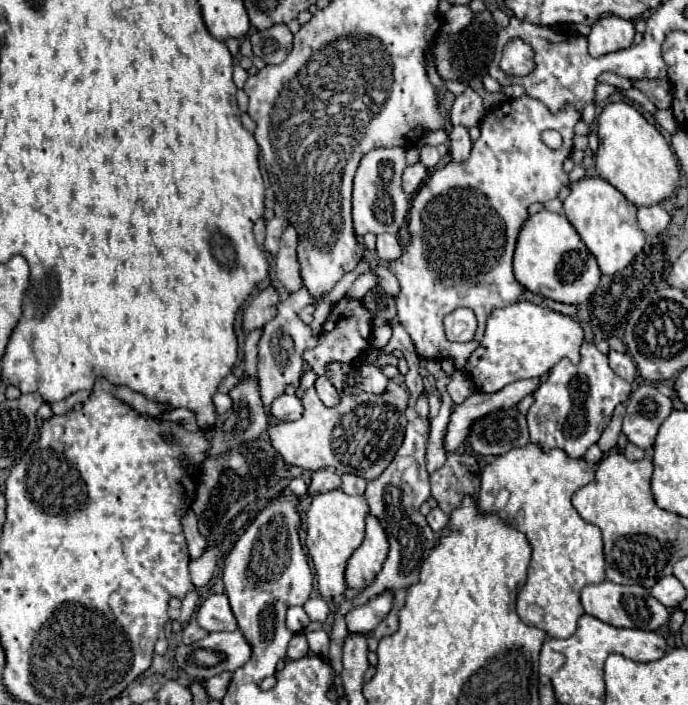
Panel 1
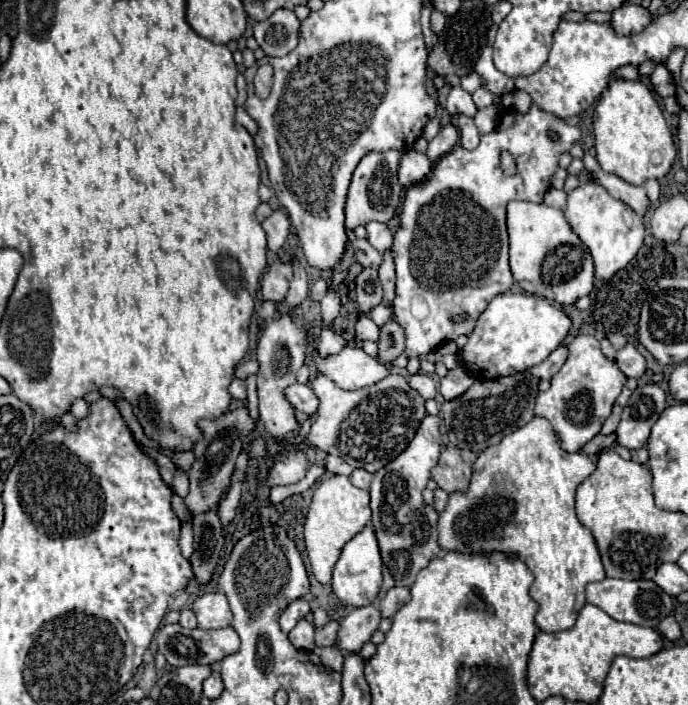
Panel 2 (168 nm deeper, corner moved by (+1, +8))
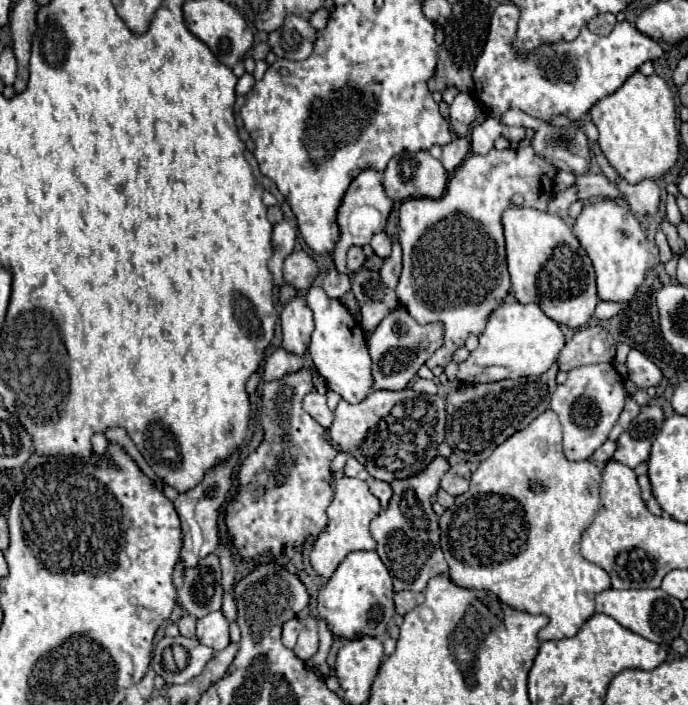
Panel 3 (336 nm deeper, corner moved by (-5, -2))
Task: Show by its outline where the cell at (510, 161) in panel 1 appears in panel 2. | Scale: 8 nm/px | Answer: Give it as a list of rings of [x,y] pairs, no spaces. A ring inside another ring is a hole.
[[[532,104],[528,112],[502,110],[502,112],[500,112],[500,124],[498,124],[490,134],[482,134],[482,136],[480,136],[478,148],[474,148],[474,150],[464,150],[464,148],[460,148],[460,146],[458,146],[458,148],[452,148],[446,156],[442,156],[442,158],[436,162],[434,170],[430,172],[430,176],[428,176],[426,180],[418,182],[418,184],[414,184],[414,186],[410,186],[410,188],[406,190],[404,208],[402,208],[402,212],[400,212],[402,224],[400,224],[400,230],[394,234],[392,256],[394,256],[394,262],[396,262],[396,298],[394,298],[394,314],[396,314],[396,318],[398,318],[398,324],[402,324],[404,332],[406,332],[406,354],[408,354],[408,356],[422,356],[422,354],[428,354],[430,350],[436,350],[438,346],[442,346],[446,340],[456,340],[456,338],[462,336],[462,334],[470,336],[472,330],[474,330],[474,326],[476,326],[478,316],[484,312],[484,308],[488,306],[488,302],[490,302],[494,296],[498,296],[498,294],[502,294],[502,292],[508,292],[508,290],[512,288],[514,276],[512,276],[510,266],[508,266],[506,206],[508,206],[510,200],[542,202],[544,192],[552,186],[552,176],[554,176],[554,172],[558,170],[558,158],[560,158],[560,154],[562,154],[562,152],[568,152],[568,150],[572,148],[572,144],[578,142],[578,140],[580,140],[580,128],[578,128],[578,126],[566,124],[562,118],[558,118],[558,116],[554,116],[554,114],[550,114],[550,112],[542,110],[542,108],[538,108],[536,104]],[[558,124],[562,124],[562,138],[554,142],[554,140],[548,138],[546,130],[548,130],[548,128],[558,130]],[[504,150],[508,150],[508,152],[514,156],[514,160],[516,160],[516,172],[514,172],[512,176],[506,176],[504,170],[502,170],[502,152],[504,152]],[[452,314],[466,314],[468,318],[466,318],[464,322],[460,322],[460,324],[452,324],[452,320],[450,320]]]

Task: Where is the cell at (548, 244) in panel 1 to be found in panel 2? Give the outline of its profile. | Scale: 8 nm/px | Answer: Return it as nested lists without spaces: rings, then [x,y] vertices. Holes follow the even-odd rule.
[[[520,202],[508,204],[510,268],[522,290],[554,300],[556,304],[574,304],[594,288],[594,262],[586,244],[574,234],[562,210],[546,204]]]

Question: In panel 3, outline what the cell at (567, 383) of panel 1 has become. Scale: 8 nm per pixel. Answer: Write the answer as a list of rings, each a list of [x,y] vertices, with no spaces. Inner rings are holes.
[[[612,364],[578,366],[568,374],[568,380],[556,388],[550,402],[550,408],[558,414],[564,430],[562,446],[568,460],[588,460],[608,440],[608,434],[624,408],[626,396],[624,378]]]

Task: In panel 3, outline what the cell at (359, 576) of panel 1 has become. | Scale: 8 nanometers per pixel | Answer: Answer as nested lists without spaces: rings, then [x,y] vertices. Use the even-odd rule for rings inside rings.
[[[352,552],[342,560],[342,564],[332,574],[332,578],[318,592],[318,616],[326,620],[330,632],[342,640],[352,640],[362,636],[384,638],[388,634],[388,624],[394,616],[392,576],[376,552]]]

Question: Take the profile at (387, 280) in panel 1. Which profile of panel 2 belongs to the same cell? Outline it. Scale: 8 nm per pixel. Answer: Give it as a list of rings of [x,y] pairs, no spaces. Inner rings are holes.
[[[356,240],[354,244],[354,254],[356,254],[356,260],[364,266],[364,268],[378,268],[384,260],[384,256],[374,248],[370,246],[368,240]]]

